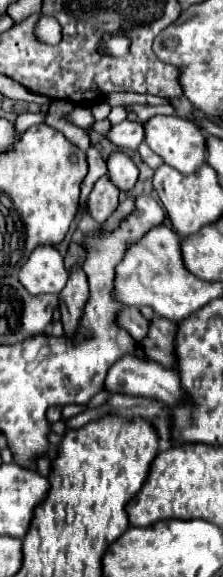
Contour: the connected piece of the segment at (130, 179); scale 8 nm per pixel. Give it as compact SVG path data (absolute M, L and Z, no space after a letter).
M111 152L107 158L107 168L109 168L107 176L119 190L127 192L135 186L139 170L125 152Z

